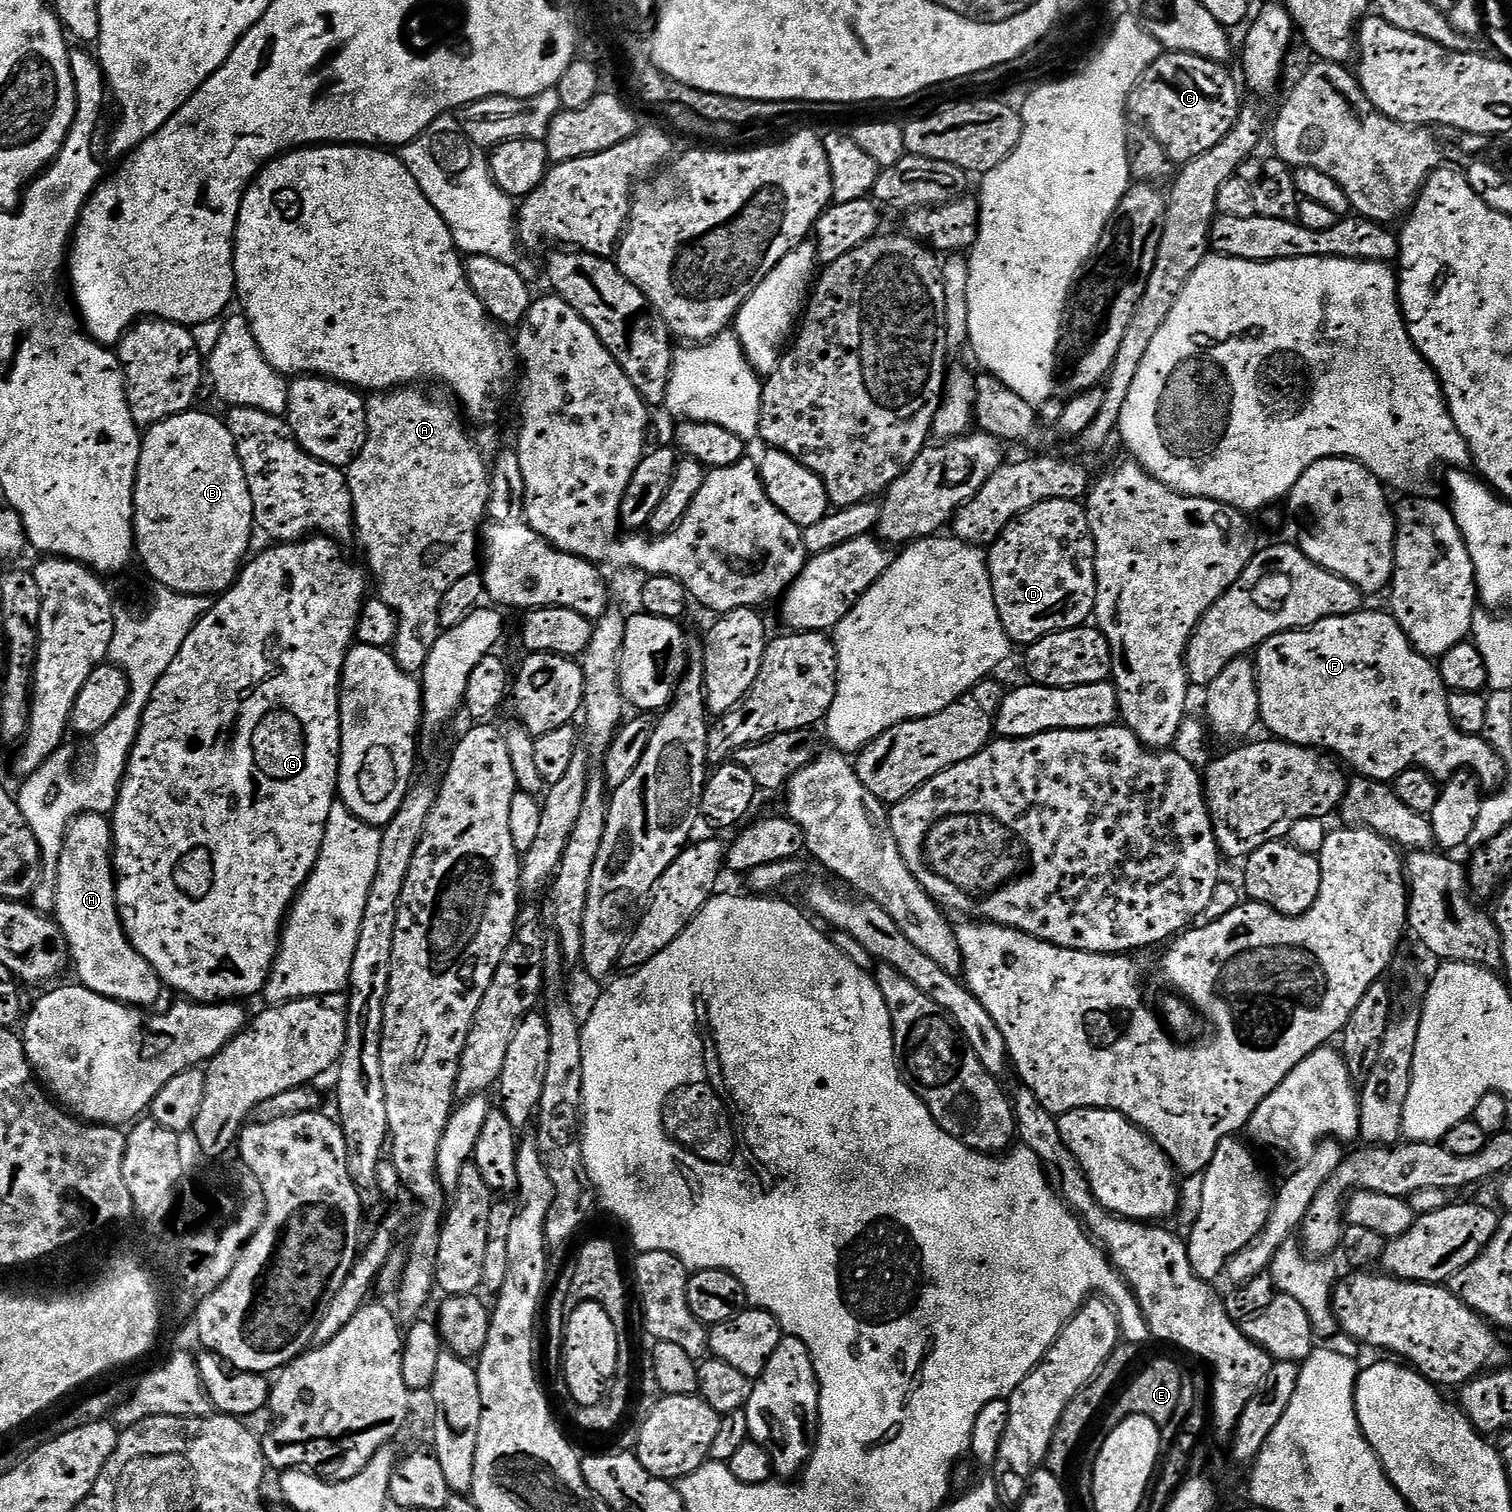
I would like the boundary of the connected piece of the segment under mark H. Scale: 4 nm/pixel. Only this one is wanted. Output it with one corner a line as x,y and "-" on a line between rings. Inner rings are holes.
81,812
68,825
68,832
64,836
64,845
62,846
62,854
58,858
58,870
56,871
56,906
54,909
54,919
60,925
62,934
68,943
68,959
71,967
76,967
75,979
83,984
85,988
94,990
94,994
102,994
111,1000
117,1000
120,1004
130,1004
134,1008
151,1009
151,1004
156,1004
160,1000
160,995
166,992
164,983
158,978
158,974
154,970
154,966
150,966
150,962
146,962
146,958
142,958
142,954
138,954
138,950
134,950
134,946
128,940
128,935
124,932
124,927
120,921
120,911
116,905
116,873
112,867
112,826
107,815
99,812

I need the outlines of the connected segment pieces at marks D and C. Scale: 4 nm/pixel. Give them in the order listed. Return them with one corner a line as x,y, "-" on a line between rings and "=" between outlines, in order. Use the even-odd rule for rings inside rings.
1047,500
1046,502
1038,502
1038,506
1030,506
1030,510
1018,514
1018,518
1014,518
1008,523
1006,530
1002,530
1002,534
987,549
986,555
988,569
990,570
990,582
994,590
994,606
998,606
998,618
1013,645
1027,646
1046,638
1046,634
1085,627
1093,619
1096,611
1096,547
1090,530
1088,514
1083,503
1074,500
=
1165,51
1142,74
1136,88
1128,96
1128,112
1137,116
1139,123
1148,128
1158,138
1158,142
1166,150
1168,159
1183,166
1189,160
1198,158
1198,154
1206,154
1210,146
1218,146
1226,134
1240,117
1242,101
1240,101
1241,85
1227,72
1223,63
1216,63
1192,53

